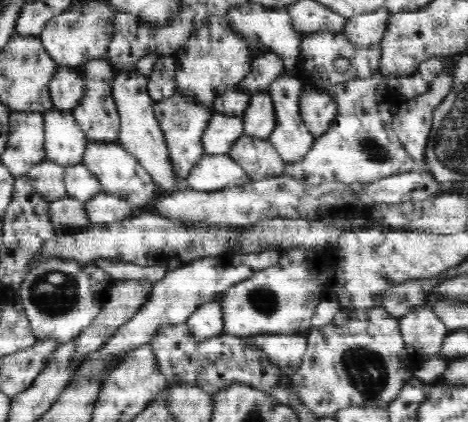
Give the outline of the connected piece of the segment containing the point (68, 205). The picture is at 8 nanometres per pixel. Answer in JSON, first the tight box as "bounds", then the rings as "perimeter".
{"bounds":[50,196,90,231],"perimeter":[[[69,196],[50,202],[51,224],[57,231],[80,230],[90,227],[85,204]]]}

